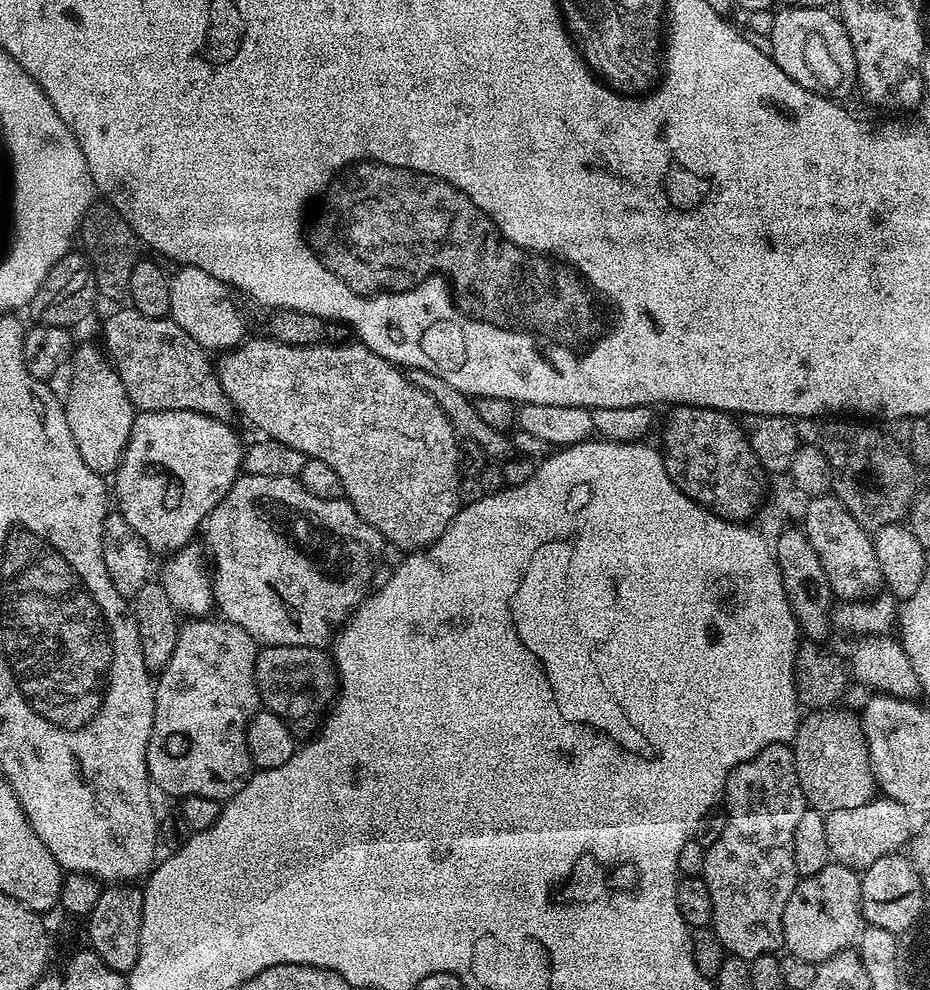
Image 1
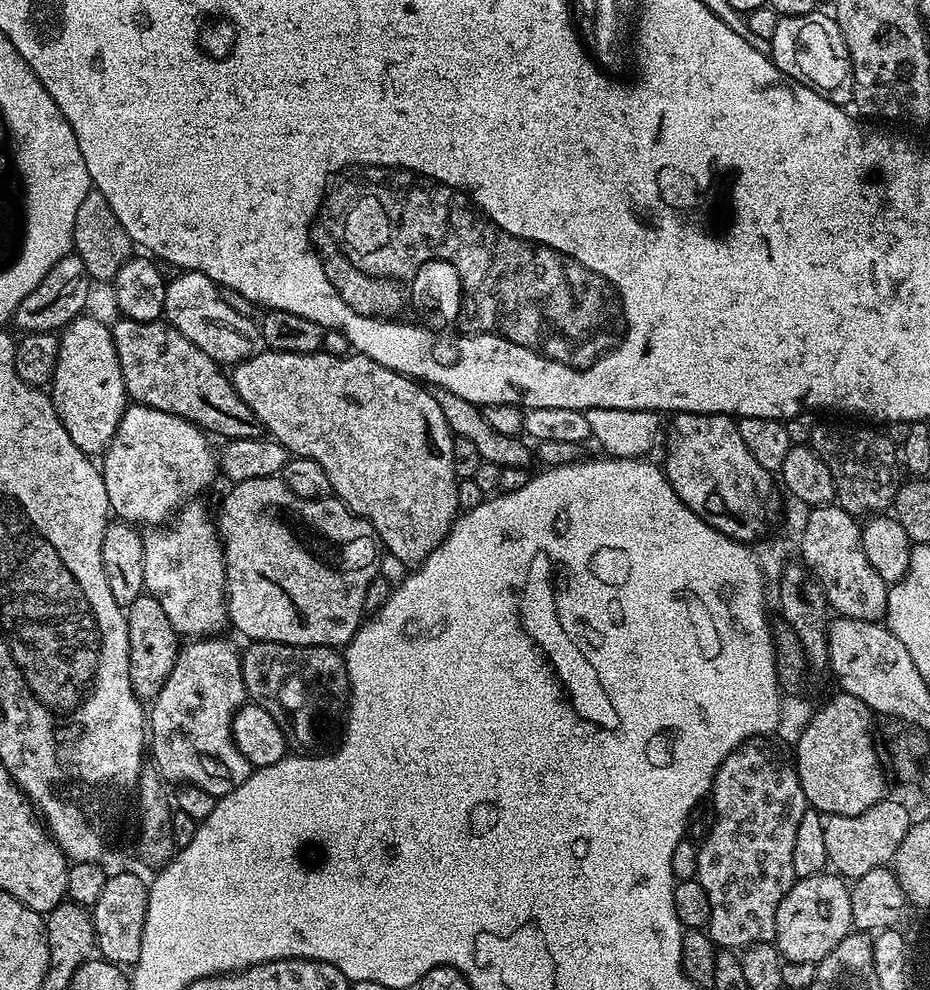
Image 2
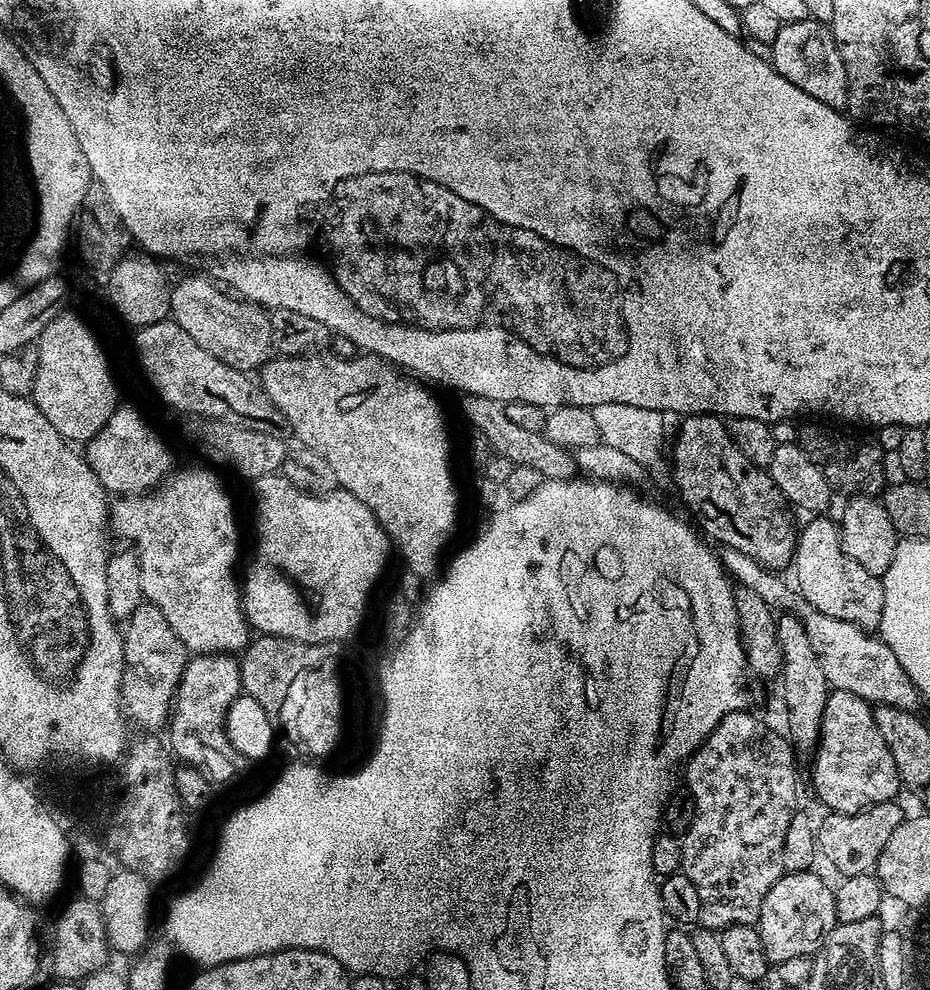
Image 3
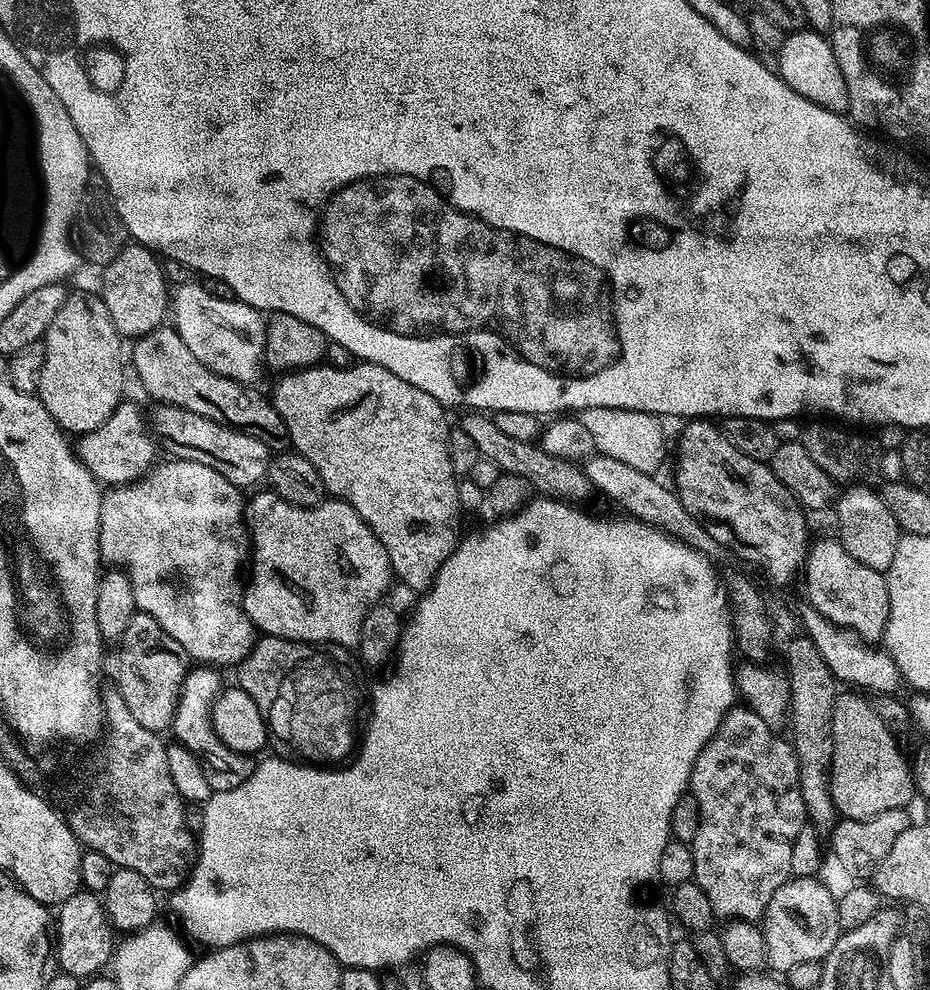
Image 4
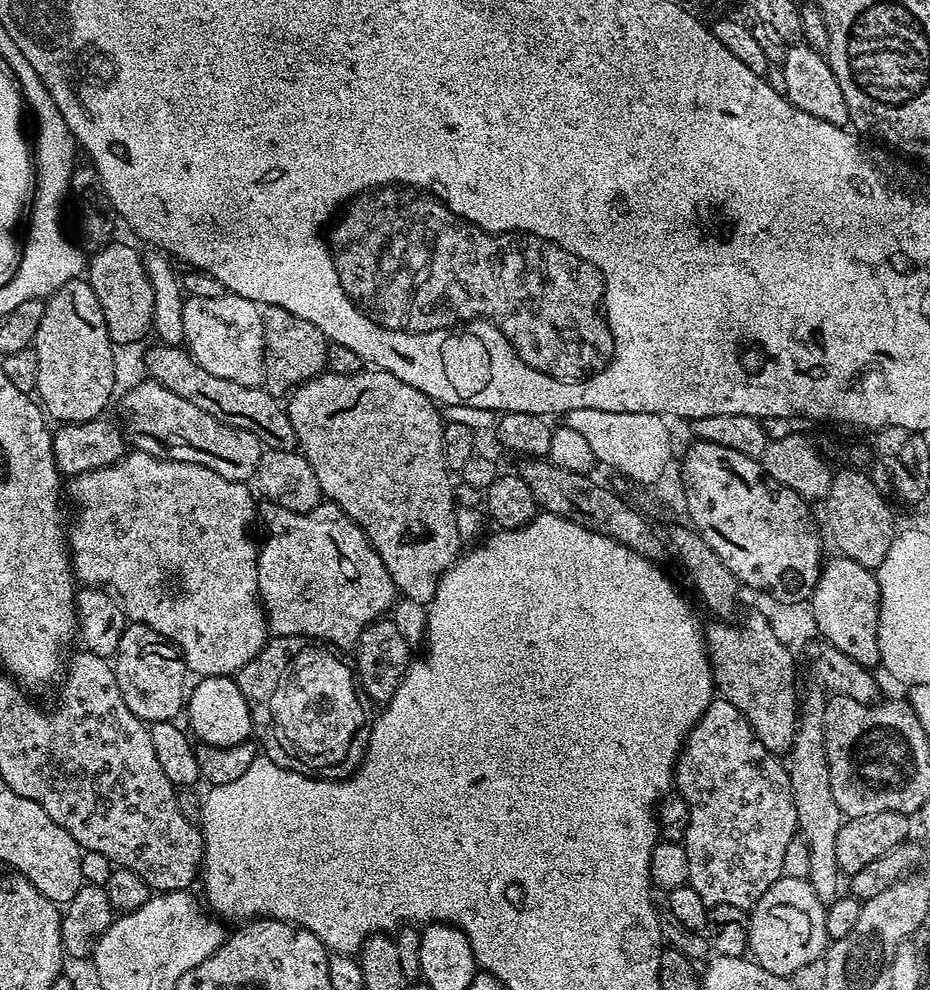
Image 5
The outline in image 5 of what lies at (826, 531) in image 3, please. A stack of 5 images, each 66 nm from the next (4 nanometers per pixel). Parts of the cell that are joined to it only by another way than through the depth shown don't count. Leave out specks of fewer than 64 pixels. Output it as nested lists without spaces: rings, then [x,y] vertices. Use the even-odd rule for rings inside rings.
[[[836,554],[820,570],[810,603],[819,635],[862,667],[872,670],[880,664],[878,622],[880,621],[880,587],[873,569],[864,568],[843,554]]]

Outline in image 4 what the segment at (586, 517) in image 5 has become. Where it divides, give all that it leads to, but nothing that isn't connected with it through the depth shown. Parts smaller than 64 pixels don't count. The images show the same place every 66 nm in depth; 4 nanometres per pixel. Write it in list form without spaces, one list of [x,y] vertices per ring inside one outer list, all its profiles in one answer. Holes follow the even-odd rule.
[[[468,414],[465,420],[459,421],[459,428],[466,430],[470,438],[474,438],[474,446],[478,446],[481,456],[488,456],[500,468],[501,473],[518,474],[532,483],[533,489],[545,497],[565,502],[580,502],[594,492],[590,477],[579,463],[562,458],[554,458],[554,454],[546,454],[539,443],[510,438],[510,434],[502,434],[498,430],[495,419],[488,414]]]

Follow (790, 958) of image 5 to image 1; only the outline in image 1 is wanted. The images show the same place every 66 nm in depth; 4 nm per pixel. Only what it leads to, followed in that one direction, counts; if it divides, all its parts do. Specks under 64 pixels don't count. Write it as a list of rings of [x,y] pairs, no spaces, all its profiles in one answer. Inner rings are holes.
[[[829,862],[818,874],[805,876],[790,894],[790,902],[786,902],[786,910],[782,914],[782,930],[784,931],[783,947],[798,958],[806,958],[806,962],[817,966],[829,960],[834,954],[851,949],[857,943],[862,931],[860,914],[860,877],[855,868],[847,868],[835,862]]]

